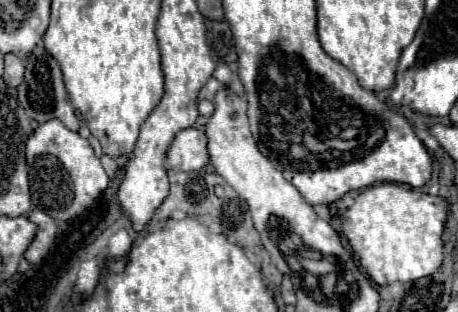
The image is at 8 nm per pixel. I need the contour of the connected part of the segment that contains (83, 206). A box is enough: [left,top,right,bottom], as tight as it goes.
[27,120,109,220]

